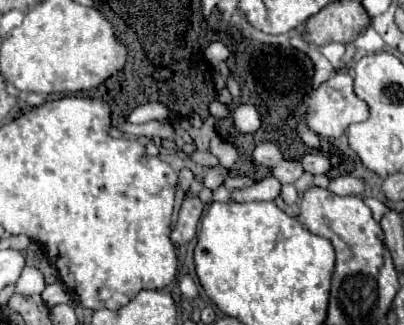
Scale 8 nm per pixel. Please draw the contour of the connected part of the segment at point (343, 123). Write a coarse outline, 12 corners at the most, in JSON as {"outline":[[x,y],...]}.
{"outline":[[348,71],[308,97],[308,127],[340,137],[368,117]]}

